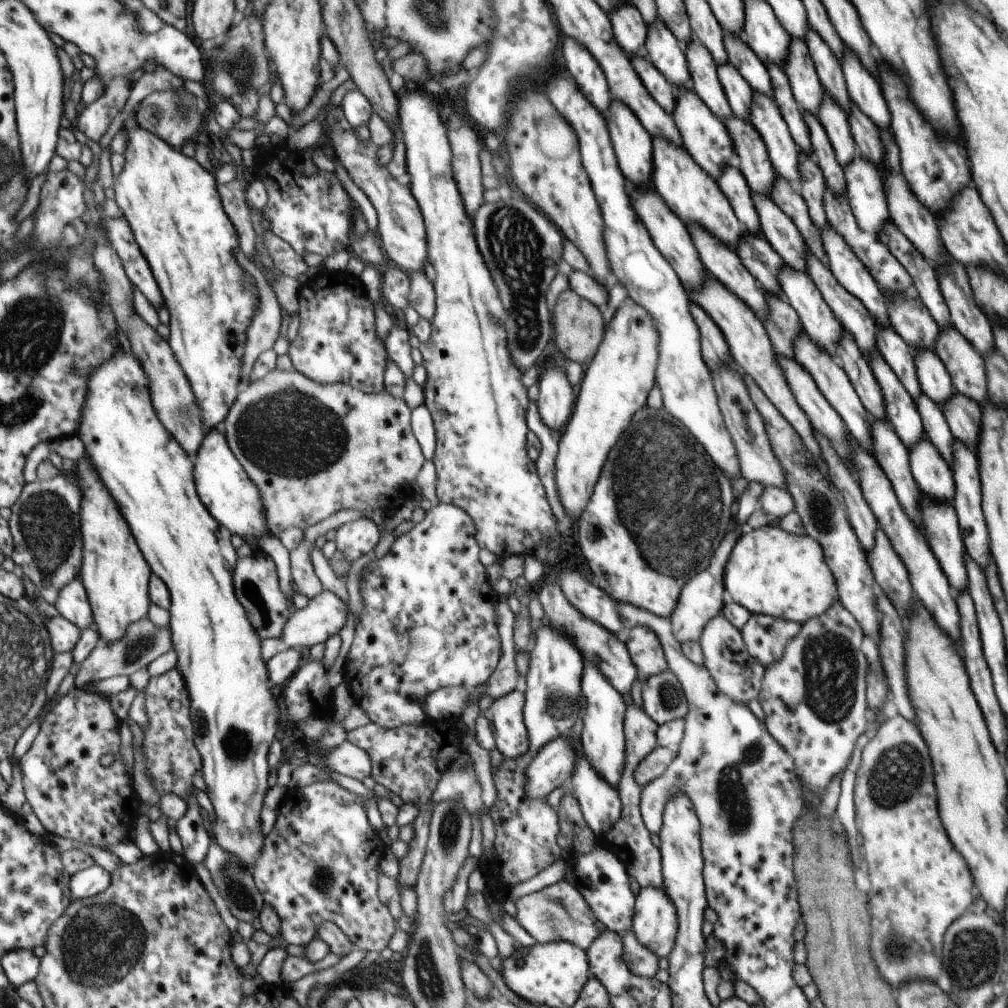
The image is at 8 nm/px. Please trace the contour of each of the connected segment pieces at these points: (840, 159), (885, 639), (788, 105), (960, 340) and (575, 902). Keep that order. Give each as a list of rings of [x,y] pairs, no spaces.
[[[825,92],[816,117],[834,150],[837,162],[844,167],[857,153],[846,121],[846,112]]]
[[[876,590],[874,603],[881,613],[879,627],[878,654],[884,671],[884,680],[888,687],[889,700],[897,707],[899,715],[913,720],[913,710],[905,692],[905,676],[903,676],[903,624],[892,602],[882,590]]]
[[[765,63],[771,88],[773,91],[772,99],[775,101],[781,118],[787,125],[789,134],[796,144],[799,151],[810,154],[810,140],[808,130],[804,123],[801,109],[797,106],[795,99],[788,83],[788,78],[785,76],[783,69],[773,63]]]
[[[949,324],[938,332],[934,342],[934,353],[943,363],[950,376],[954,392],[971,397],[977,404],[987,402],[984,362],[978,352]]]
[[[565,880],[522,896],[512,908],[516,911],[513,918],[537,943],[567,941],[585,950],[606,930],[592,912],[587,900]]]

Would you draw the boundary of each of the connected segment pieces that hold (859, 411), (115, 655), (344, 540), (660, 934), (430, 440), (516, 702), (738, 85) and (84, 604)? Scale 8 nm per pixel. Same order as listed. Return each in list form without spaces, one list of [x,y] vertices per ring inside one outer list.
[[[801,330],[796,334],[793,342],[793,358],[800,364],[808,373],[810,373],[813,382],[819,392],[825,397],[829,406],[839,415],[843,421],[845,428],[857,440],[858,443],[868,452],[872,454],[871,435],[870,435],[870,414],[866,412],[857,396],[855,390],[850,385],[846,372],[843,372],[841,366],[836,362],[835,358],[824,351],[818,344],[815,344],[808,334]]]
[[[148,616],[131,624],[119,640],[105,643],[103,640],[93,650],[89,658],[82,662],[80,671],[75,676],[75,685],[79,689],[97,691],[97,684],[106,679],[131,676],[139,671],[145,671],[150,664],[174,649],[172,641],[172,628],[170,626],[157,626]]]
[[[359,517],[336,531],[336,548],[343,551],[350,561],[369,553],[369,550],[377,546],[381,536],[380,527],[366,517]]]
[[[663,886],[640,887],[635,896],[631,932],[656,957],[669,956],[678,932],[675,904]]]
[[[424,404],[410,410],[409,427],[419,444],[424,460],[431,461],[436,447],[436,436],[431,415]]]
[[[511,691],[491,702],[483,714],[489,719],[496,749],[505,759],[518,759],[528,749],[528,734],[523,728],[523,694]]]
[[[725,61],[723,64],[718,64],[717,75],[725,90],[730,108],[733,110],[732,114],[748,122],[752,88],[730,62]]]
[[[80,578],[72,580],[63,588],[55,607],[61,615],[76,624],[81,630],[85,630],[95,621],[89,593]]]

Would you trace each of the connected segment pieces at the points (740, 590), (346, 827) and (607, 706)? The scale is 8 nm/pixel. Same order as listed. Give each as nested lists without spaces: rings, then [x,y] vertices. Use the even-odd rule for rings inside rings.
[[[777,524],[749,529],[736,538],[722,581],[731,600],[752,615],[769,615],[800,625],[823,615],[839,599],[820,544],[810,536],[785,532]]]
[[[316,782],[296,788],[280,806],[273,829],[265,835],[266,848],[253,868],[254,879],[269,903],[281,917],[281,936],[287,944],[305,946],[319,938],[322,925],[335,923],[353,941],[355,949],[383,950],[395,930],[393,918],[377,898],[377,866],[386,847],[375,836],[363,810],[361,798],[335,782]]]
[[[588,662],[582,672],[582,693],[586,700],[586,711],[582,716],[582,731],[578,738],[582,746],[582,754],[591,768],[616,790],[624,772],[625,730],[622,724],[625,722],[626,706],[620,693],[615,692],[601,670],[592,662]]]

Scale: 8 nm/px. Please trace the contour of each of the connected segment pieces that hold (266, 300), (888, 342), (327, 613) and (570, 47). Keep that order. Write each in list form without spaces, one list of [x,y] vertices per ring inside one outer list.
[[[241,249],[235,250],[235,258],[237,258],[237,264],[255,278],[257,290],[259,290],[259,308],[247,330],[247,346],[245,346],[243,374],[241,374],[242,388],[244,388],[249,385],[248,378],[259,356],[273,349],[277,339],[280,338],[279,334],[283,328],[283,312],[264,275],[248,260]]]
[[[876,326],[875,348],[889,365],[889,368],[898,376],[903,388],[916,401],[920,386],[915,374],[915,365],[912,359],[911,347],[891,328]]]
[[[324,590],[289,619],[281,637],[291,649],[326,644],[331,635],[341,635],[350,622],[349,604],[336,592]]]
[[[571,37],[563,38],[563,64],[569,76],[583,84],[583,92],[605,111],[612,99],[605,75],[598,62],[591,60],[591,54]]]

